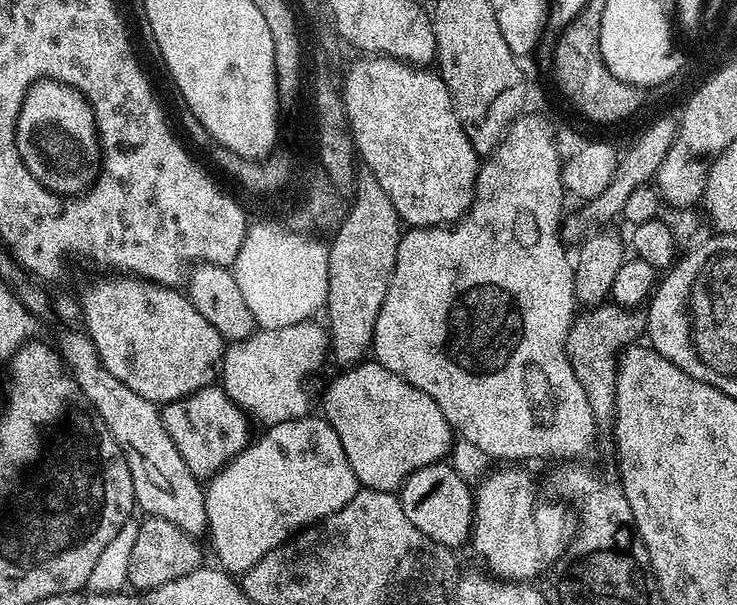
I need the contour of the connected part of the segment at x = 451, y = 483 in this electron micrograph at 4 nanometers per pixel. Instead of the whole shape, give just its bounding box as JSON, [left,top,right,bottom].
[398,462,474,550]

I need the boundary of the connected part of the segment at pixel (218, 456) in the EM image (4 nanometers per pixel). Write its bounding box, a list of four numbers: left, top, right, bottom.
[160,386,249,478]

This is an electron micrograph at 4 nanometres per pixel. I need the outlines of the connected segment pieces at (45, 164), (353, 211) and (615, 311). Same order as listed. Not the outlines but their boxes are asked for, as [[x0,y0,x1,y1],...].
[[16,80,102,196],[325,168,402,367],[568,303,645,425]]

